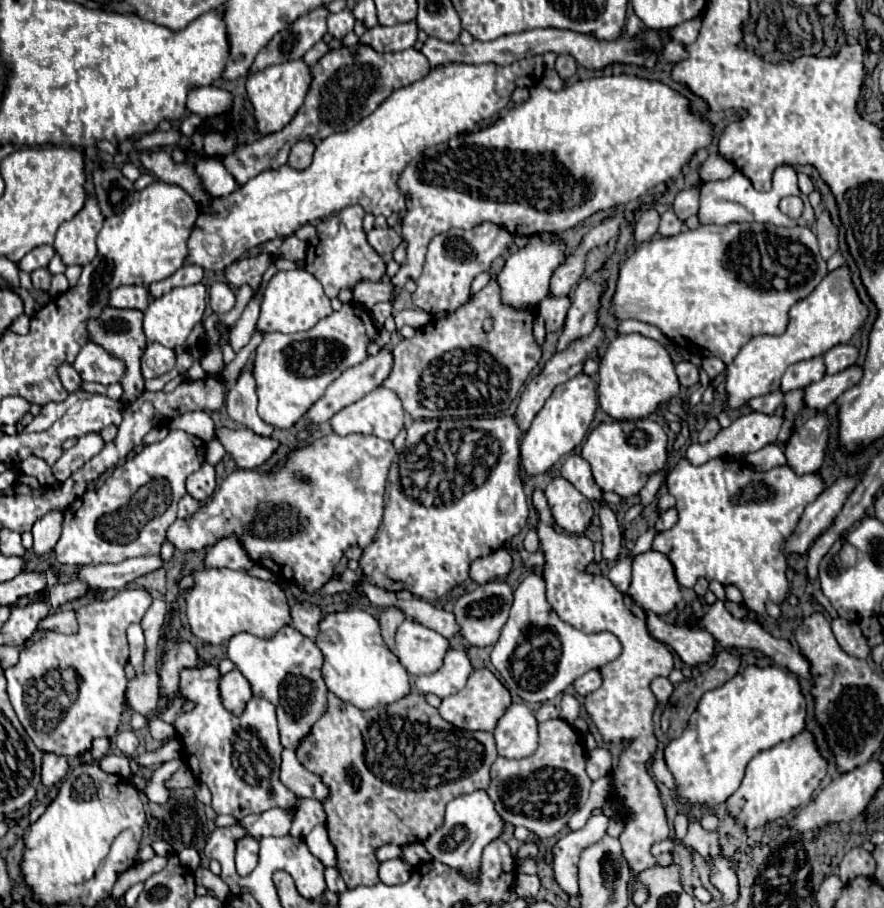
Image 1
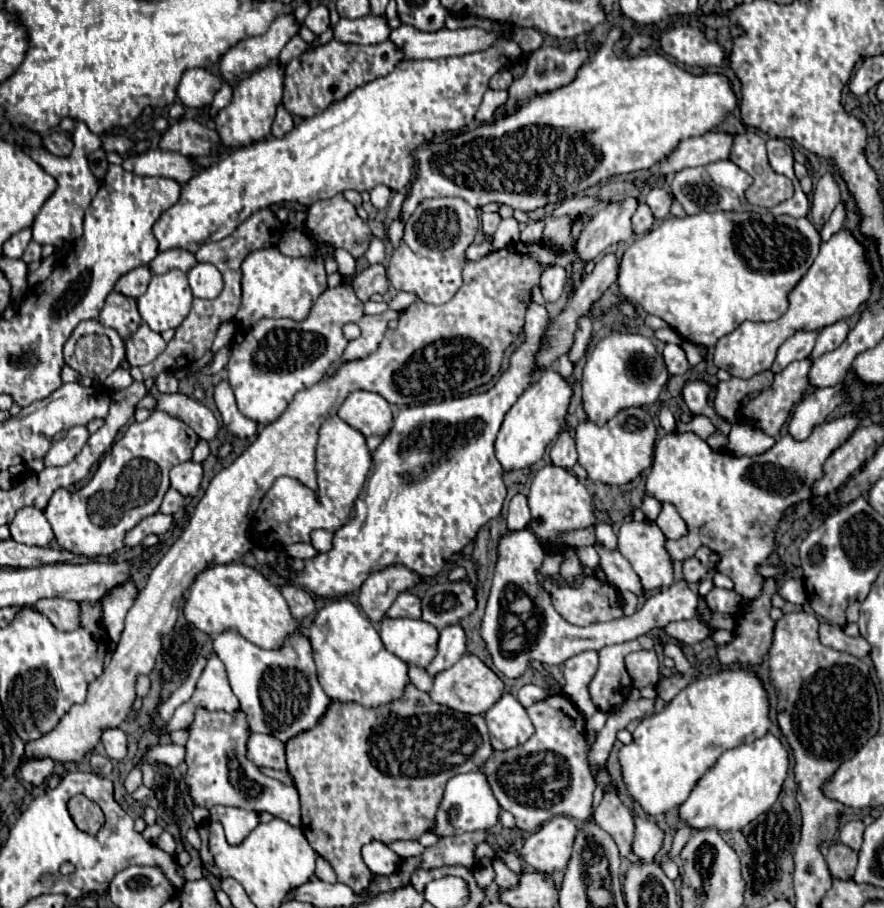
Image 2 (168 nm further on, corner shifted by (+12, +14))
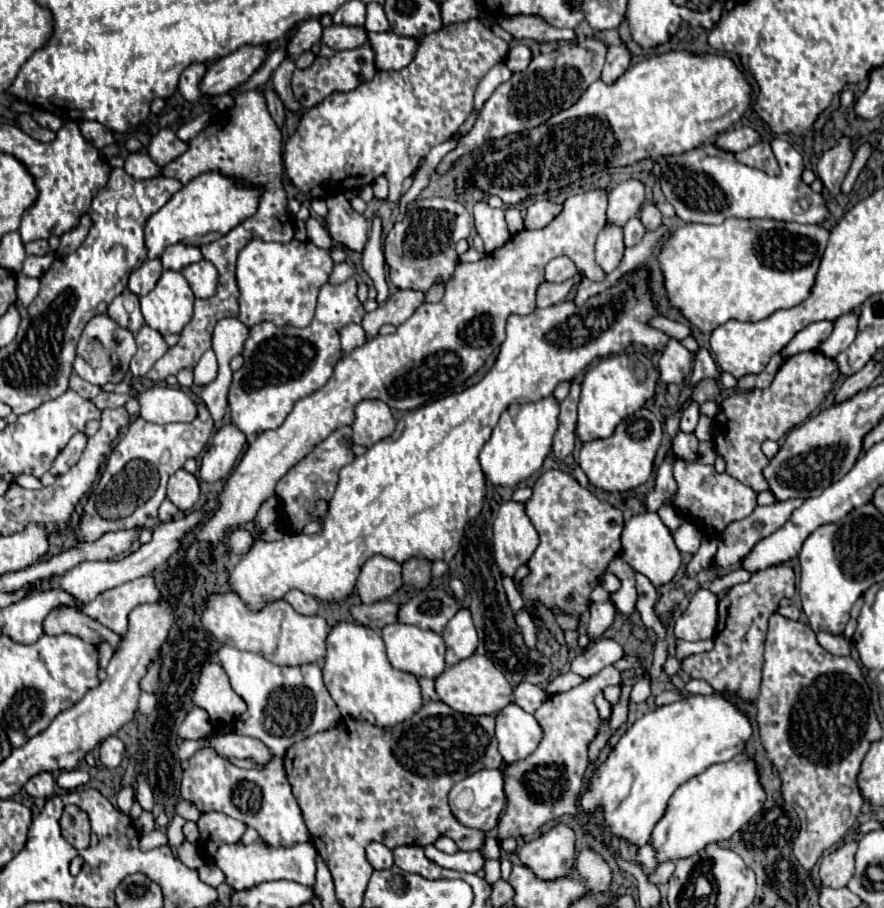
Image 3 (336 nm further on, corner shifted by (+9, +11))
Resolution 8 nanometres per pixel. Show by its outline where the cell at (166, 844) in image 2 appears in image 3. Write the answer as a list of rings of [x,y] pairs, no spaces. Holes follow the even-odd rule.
[[[153,830],[149,834],[143,834],[141,842],[139,842],[141,850],[151,850],[151,848],[157,848],[157,846],[163,846],[163,844],[167,844],[167,836],[161,830]]]

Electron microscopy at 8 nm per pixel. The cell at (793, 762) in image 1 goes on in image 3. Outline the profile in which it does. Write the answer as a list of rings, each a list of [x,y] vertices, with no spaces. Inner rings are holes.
[[[739,754],[729,762],[713,764],[673,794],[665,816],[655,824],[651,844],[657,850],[659,862],[687,858],[711,842],[729,840],[747,820],[762,813],[766,800],[753,756]]]

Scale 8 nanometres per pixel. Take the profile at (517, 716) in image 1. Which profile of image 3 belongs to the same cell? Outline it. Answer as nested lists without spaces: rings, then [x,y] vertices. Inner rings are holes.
[[[511,702],[501,712],[497,712],[495,718],[495,738],[499,740],[499,752],[505,764],[533,754],[541,742],[541,726],[531,714]]]

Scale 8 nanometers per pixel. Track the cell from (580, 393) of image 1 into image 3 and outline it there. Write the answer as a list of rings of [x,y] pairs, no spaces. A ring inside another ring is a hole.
[[[547,396],[537,402],[511,404],[501,414],[491,440],[483,446],[479,454],[481,468],[487,480],[499,486],[515,486],[521,480],[527,480],[531,474],[535,474],[543,466],[545,456],[551,452],[557,426],[559,426],[559,402],[555,396]]]

